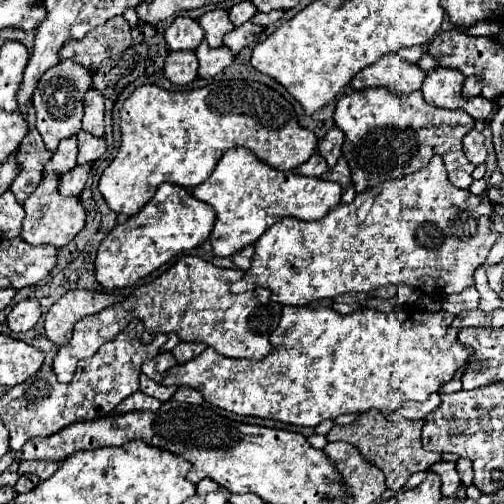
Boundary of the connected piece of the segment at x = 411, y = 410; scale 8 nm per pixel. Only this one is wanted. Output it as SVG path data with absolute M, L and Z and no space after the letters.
M432 393L432 397L428 397L428 401L420 403L420 401L404 401L404 405L400 407L400 415L404 419L424 419L428 413L436 411L440 405L440 395Z

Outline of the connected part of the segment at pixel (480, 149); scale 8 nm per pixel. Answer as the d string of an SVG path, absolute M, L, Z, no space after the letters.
M472 129L472 131L464 137L462 145L464 145L464 153L466 153L468 161L472 161L472 163L476 163L476 165L484 163L484 159L486 159L486 147L484 147L484 137L482 137L480 131Z

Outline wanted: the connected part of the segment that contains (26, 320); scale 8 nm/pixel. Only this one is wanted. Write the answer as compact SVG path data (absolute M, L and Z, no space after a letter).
M28 297L14 305L14 309L6 319L6 325L14 333L24 333L32 329L38 323L38 319L40 319L40 301L36 297Z

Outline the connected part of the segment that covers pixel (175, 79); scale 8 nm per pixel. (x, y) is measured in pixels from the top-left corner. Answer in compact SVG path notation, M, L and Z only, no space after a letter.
M170 51L164 65L164 75L174 85L188 85L198 77L198 59L194 51Z

